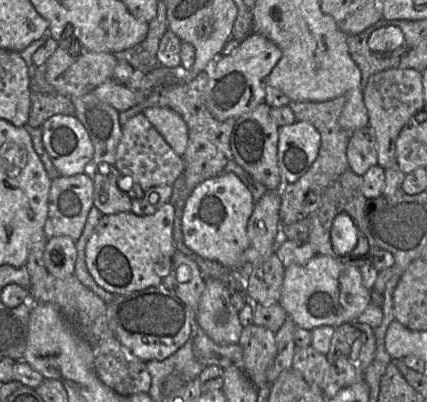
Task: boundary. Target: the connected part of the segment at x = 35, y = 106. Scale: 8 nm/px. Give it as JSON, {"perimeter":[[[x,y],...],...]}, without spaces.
{"perimeter":[[[30,90],[30,108],[27,128],[40,128],[55,114],[74,115],[71,99],[59,94],[45,94]]]}

